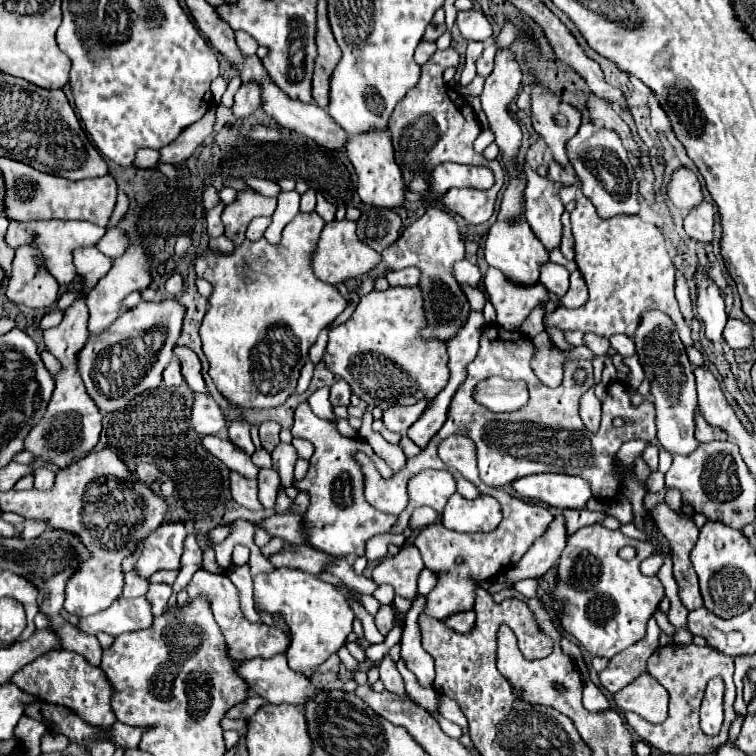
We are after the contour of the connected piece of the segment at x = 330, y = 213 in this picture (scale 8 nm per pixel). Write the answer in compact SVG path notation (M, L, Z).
M317 192L316 212L318 212L326 222L334 220L334 212L336 212L336 208L334 208L334 204L329 202L321 192Z

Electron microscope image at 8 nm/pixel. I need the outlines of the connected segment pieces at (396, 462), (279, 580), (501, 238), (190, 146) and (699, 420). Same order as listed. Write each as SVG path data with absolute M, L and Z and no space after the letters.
M368 409L362 417L359 435L374 448L374 452L376 452L382 460L386 460L386 462L390 464L390 468L392 468L394 472L398 472L398 470L404 466L404 462L406 462L404 452L400 450L398 444L390 444L390 442L386 442L386 440L382 438L382 434L374 432L370 423L373 423L373 417L371 410Z
M276 568L268 574L254 576L254 600L258 610L268 612L270 616L280 616L288 624L292 642L286 656L294 672L310 674L308 670L314 670L326 662L330 654L338 652L338 648L344 646L346 636L352 632L354 612L348 600L332 584L296 568Z
M524 218L520 220L496 220L488 232L484 244L484 258L490 266L502 270L510 280L518 284L534 284L538 282L540 264L536 260L548 260L548 250L542 248L542 242L534 236L532 228L526 224Z
M210 108L202 120L198 120L194 126L186 128L186 132L182 136L178 136L176 144L172 144L172 146L168 144L166 148L162 148L160 150L160 154L162 154L160 162L174 164L174 166L186 162L192 156L192 152L202 144L202 140L212 132L214 112L216 112L216 108Z
M696 410L696 440L698 442L710 442L710 440L726 440L726 432L722 428L710 426L704 416L700 414L700 410Z

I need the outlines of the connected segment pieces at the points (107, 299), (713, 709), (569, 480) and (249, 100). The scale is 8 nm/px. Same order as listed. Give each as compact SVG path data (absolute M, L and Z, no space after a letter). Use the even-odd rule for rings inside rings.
M130 246L126 250L124 256L116 258L112 270L92 288L92 292L88 294L88 310L90 310L90 320L88 320L88 330L90 332L100 332L102 328L106 330L110 322L114 322L118 318L118 310L122 308L122 300L134 292L134 290L144 290L150 286L152 278L148 272L148 254L144 254L142 246Z
M720 678L710 680L710 696L704 696L700 708L700 726L708 736L720 732L722 726L722 698L724 698L724 682Z
M566 474L526 476L526 480L516 480L512 488L522 498L540 500L550 508L558 508L558 510L562 508L582 510L586 508L586 502L592 498L588 480Z
M254 80L242 82L240 90L234 96L232 110L234 110L234 114L238 118L246 118L260 106L260 102L262 100L260 100L260 86L258 86L258 82L254 82Z

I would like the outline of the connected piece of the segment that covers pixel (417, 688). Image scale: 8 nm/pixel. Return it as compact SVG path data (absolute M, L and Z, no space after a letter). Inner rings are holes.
M402 658L398 660L398 670L400 670L402 678L404 678L404 684L406 684L408 694L410 694L416 702L420 702L420 706L422 706L422 708L428 708L430 712L436 712L438 698L436 698L434 688L424 688L424 686L420 686L420 682L418 682L418 680L416 680L416 676L406 668L406 664L404 664L404 660L402 660Z

